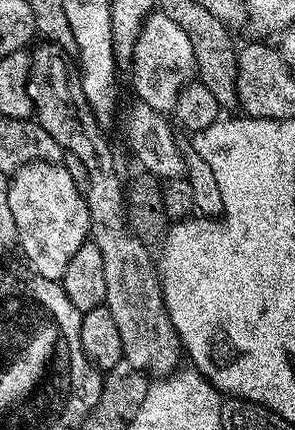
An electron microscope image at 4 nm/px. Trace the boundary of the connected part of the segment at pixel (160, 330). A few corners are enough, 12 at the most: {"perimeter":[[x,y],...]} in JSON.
{"perimeter":[[53,42],[31,51],[34,118],[87,169],[90,241],[124,361],[182,362],[157,263],[130,229],[112,146]]}

